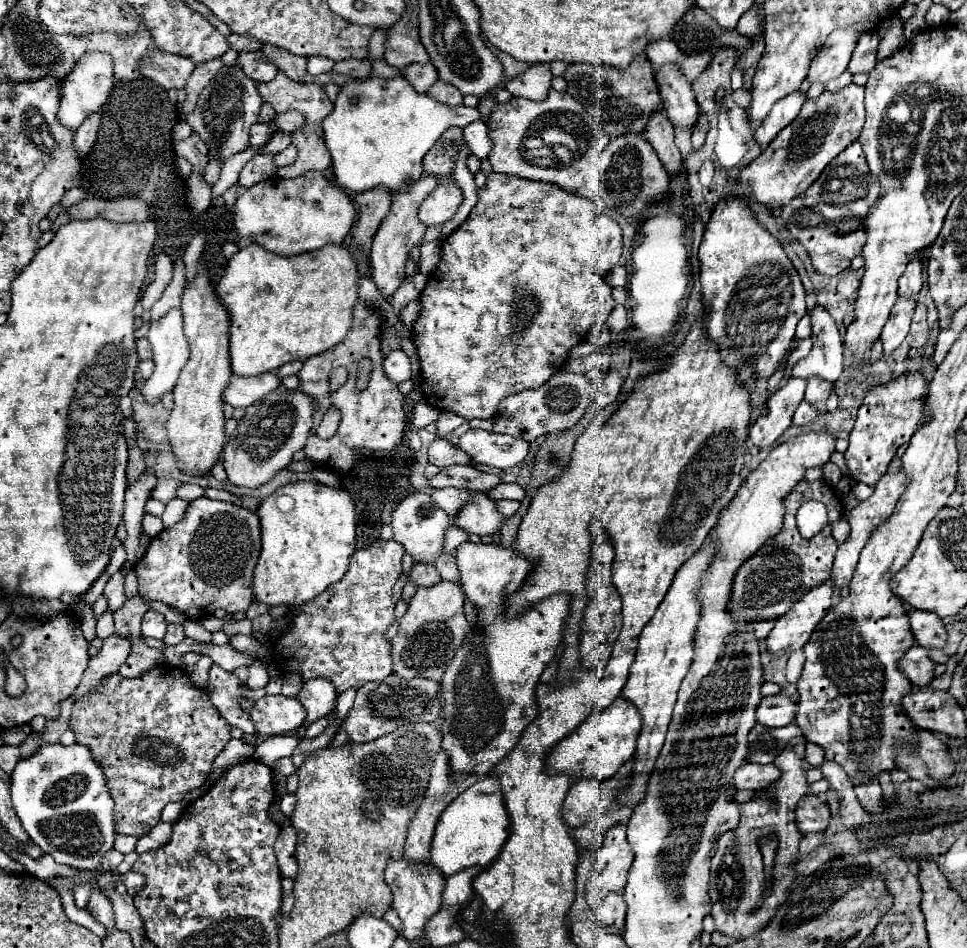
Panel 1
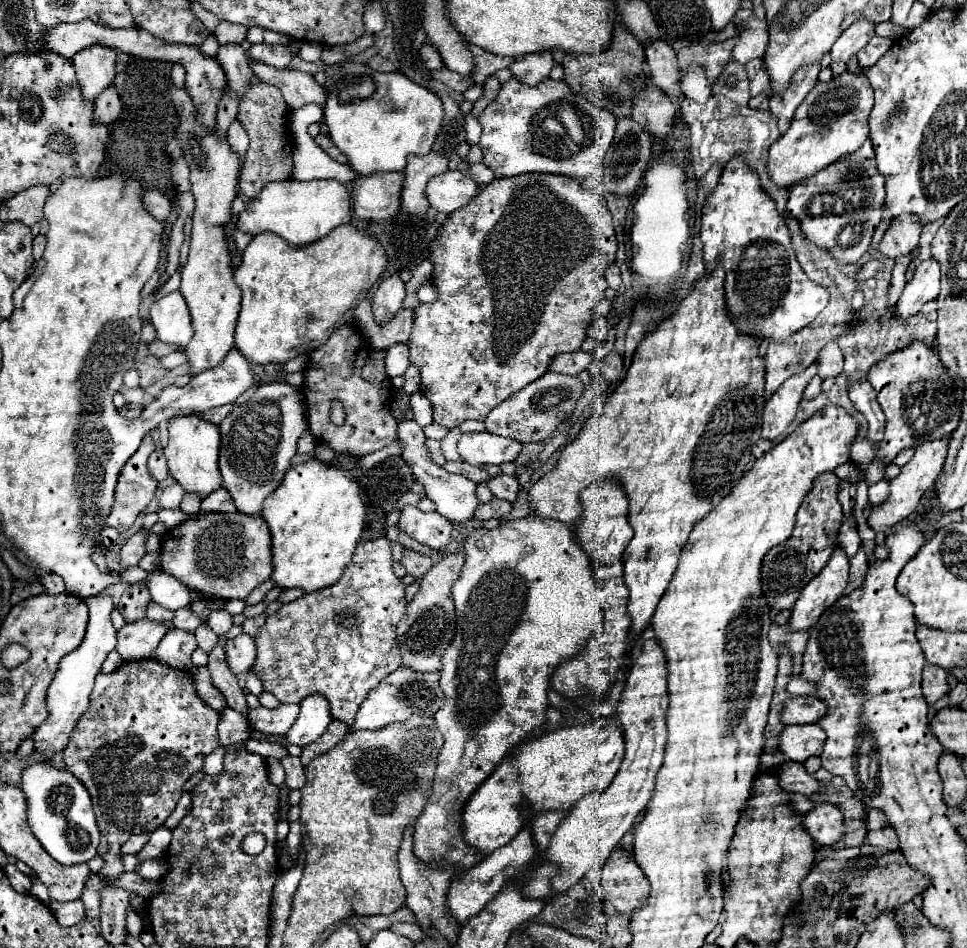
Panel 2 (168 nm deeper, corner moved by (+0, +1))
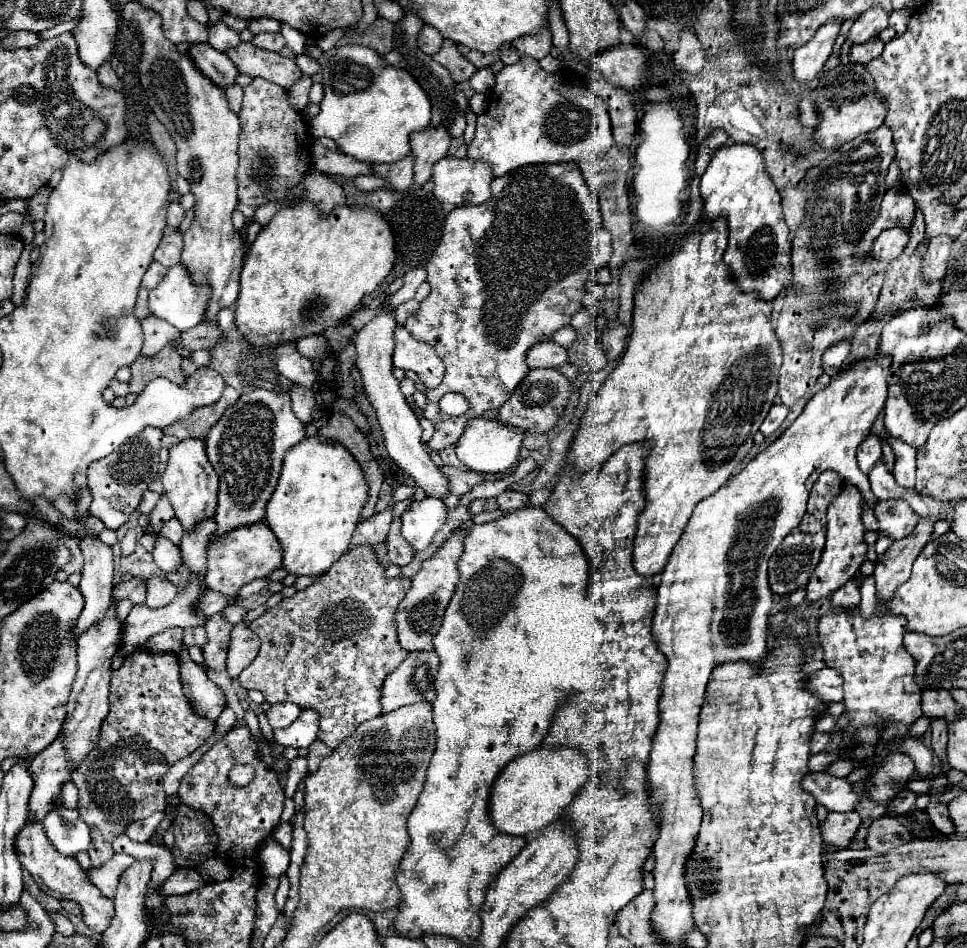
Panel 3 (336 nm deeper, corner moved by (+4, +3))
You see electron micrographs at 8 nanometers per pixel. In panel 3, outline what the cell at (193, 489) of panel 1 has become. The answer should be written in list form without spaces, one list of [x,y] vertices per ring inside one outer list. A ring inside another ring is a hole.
[[[147,490],[137,510],[139,510],[141,514],[149,514],[149,512],[155,508],[155,504],[159,502],[159,498],[161,498],[161,494],[159,494],[159,492],[151,492],[151,490]]]

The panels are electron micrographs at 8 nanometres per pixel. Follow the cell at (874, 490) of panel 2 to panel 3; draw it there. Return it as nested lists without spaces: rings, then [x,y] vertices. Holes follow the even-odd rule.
[[[877,500],[873,512],[879,522],[879,530],[893,540],[905,538],[913,524],[917,524],[917,514],[909,504],[905,504],[905,500]]]

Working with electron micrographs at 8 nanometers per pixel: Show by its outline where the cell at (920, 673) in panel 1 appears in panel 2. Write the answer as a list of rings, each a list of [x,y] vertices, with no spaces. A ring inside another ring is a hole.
[[[925,666],[921,688],[927,704],[935,704],[939,698],[943,698],[949,692],[947,672],[939,666]]]

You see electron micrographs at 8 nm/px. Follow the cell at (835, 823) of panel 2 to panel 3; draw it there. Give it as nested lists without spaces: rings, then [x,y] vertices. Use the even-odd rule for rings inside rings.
[[[829,812],[827,818],[819,824],[821,836],[825,844],[837,848],[849,848],[851,838],[861,824],[861,816],[857,812]]]

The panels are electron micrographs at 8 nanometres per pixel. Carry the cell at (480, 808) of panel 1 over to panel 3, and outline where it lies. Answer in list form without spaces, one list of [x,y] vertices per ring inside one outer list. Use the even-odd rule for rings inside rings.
[[[537,746],[525,756],[511,760],[495,778],[489,792],[489,820],[491,824],[511,836],[527,836],[559,820],[563,810],[573,802],[577,792],[591,780],[591,764],[587,754],[575,746],[551,748]]]

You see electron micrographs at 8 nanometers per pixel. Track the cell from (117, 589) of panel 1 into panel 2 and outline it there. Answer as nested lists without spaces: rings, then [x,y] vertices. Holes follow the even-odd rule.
[[[157,522],[155,526],[151,528],[143,528],[139,532],[135,533],[121,548],[121,566],[123,568],[131,568],[131,566],[137,566],[137,562],[143,558],[146,554],[145,541],[149,534],[159,534],[163,532],[163,524]]]

